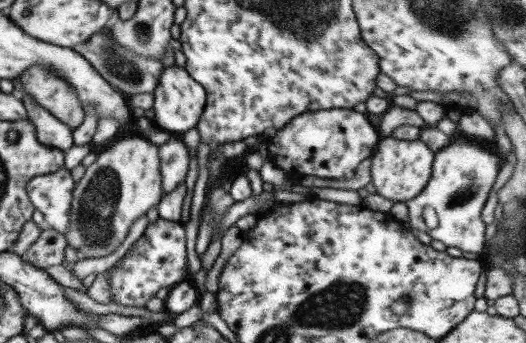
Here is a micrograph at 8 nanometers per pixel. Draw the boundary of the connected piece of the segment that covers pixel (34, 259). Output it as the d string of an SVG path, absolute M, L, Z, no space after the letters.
M44 227L39 238L20 257L40 269L59 266L65 259L67 245L67 239L63 233Z

